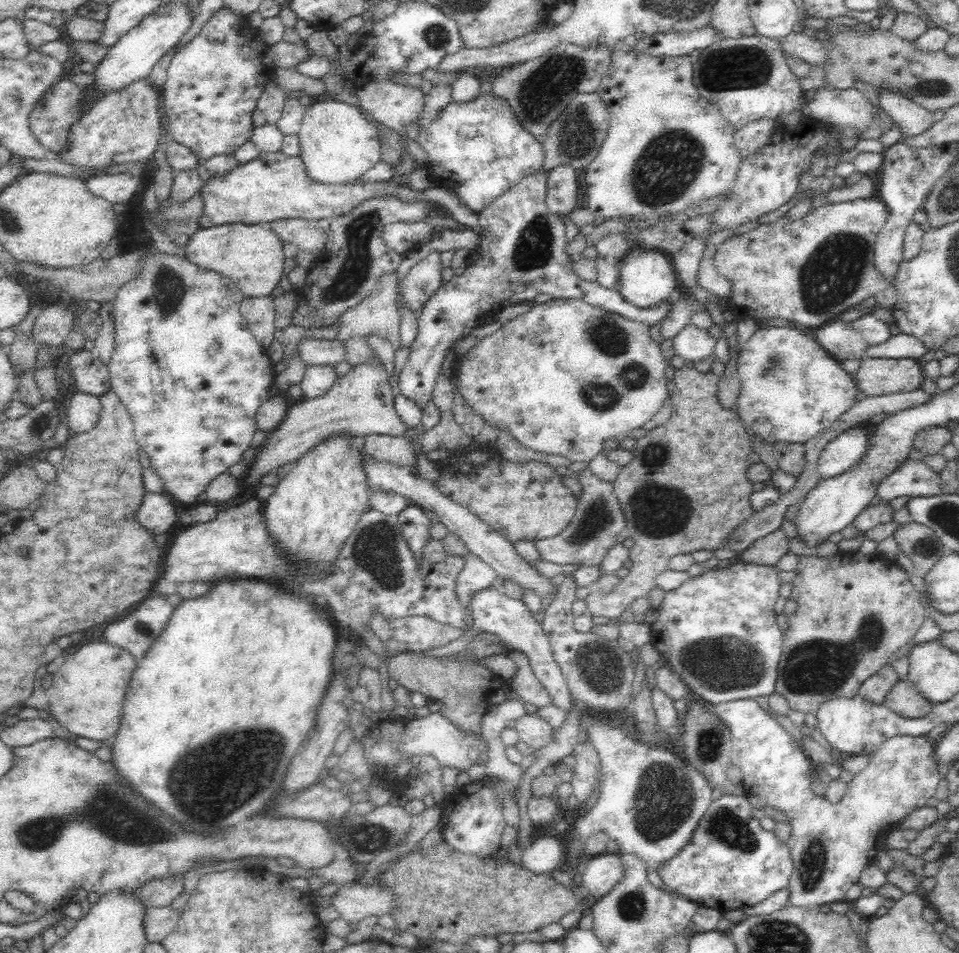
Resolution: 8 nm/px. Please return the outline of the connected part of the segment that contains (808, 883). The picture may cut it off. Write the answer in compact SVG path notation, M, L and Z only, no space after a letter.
M754 698L710 704L710 711L722 719L730 729L732 770L739 774L738 782L745 788L746 794L758 796L765 806L771 806L788 815L791 835L787 840L792 860L793 872L787 886L790 900L788 906L802 909L827 909L834 902L846 902L846 892L857 882L861 870L874 862L878 851L884 849L883 839L894 825L906 818L910 812L922 808L936 792L940 782L939 766L934 761L936 740L922 735L919 737L900 735L889 738L882 743L880 750L871 756L871 760L859 774L847 784L846 794L840 802L832 804L824 795L819 796L810 789L815 775L814 764L804 756L798 741L792 738L768 711L760 708Z

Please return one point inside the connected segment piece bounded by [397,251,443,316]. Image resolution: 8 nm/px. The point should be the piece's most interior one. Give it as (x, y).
(424, 278)

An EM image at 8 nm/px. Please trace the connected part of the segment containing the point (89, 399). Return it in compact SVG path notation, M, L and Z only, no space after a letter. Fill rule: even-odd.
M74 391L67 412L66 419L71 434L88 432L98 425L101 416L99 396Z

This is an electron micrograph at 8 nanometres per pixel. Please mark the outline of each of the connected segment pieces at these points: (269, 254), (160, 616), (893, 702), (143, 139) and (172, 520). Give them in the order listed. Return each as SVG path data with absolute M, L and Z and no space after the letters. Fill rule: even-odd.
M258 224L200 227L188 238L183 248L190 262L230 278L245 297L270 296L272 290L283 283L283 242L273 230L264 229Z
M148 596L128 616L108 624L102 636L110 645L128 650L138 664L166 629L173 613L174 606L164 597Z
M907 680L894 684L892 690L888 692L883 705L904 718L922 718L930 712L933 706Z
M146 78L136 80L126 88L106 92L93 100L87 112L71 126L68 148L60 154L48 153L46 159L58 158L68 165L92 169L130 162L141 166L141 161L151 158L160 144L161 96L162 88L150 85Z
M166 491L147 492L137 510L137 521L154 535L173 531L178 527L176 500Z

